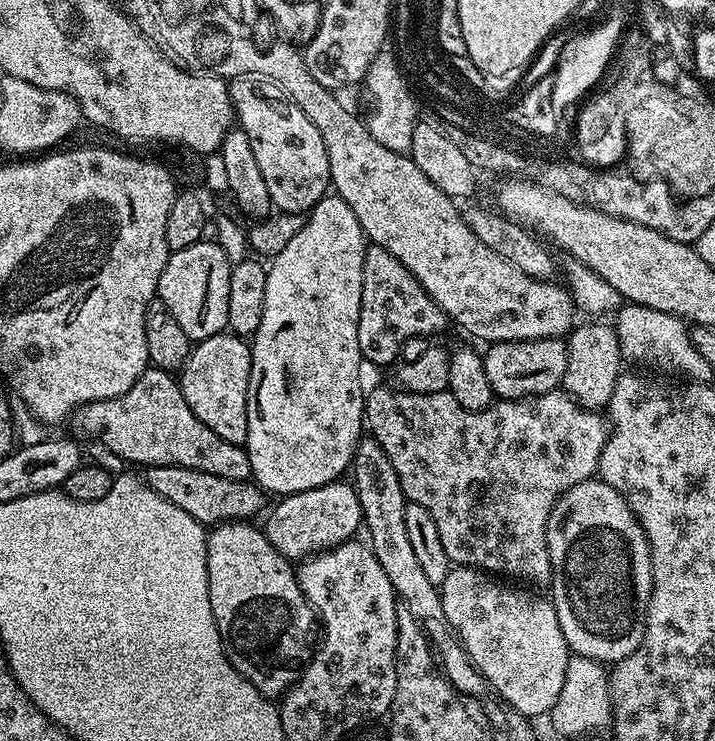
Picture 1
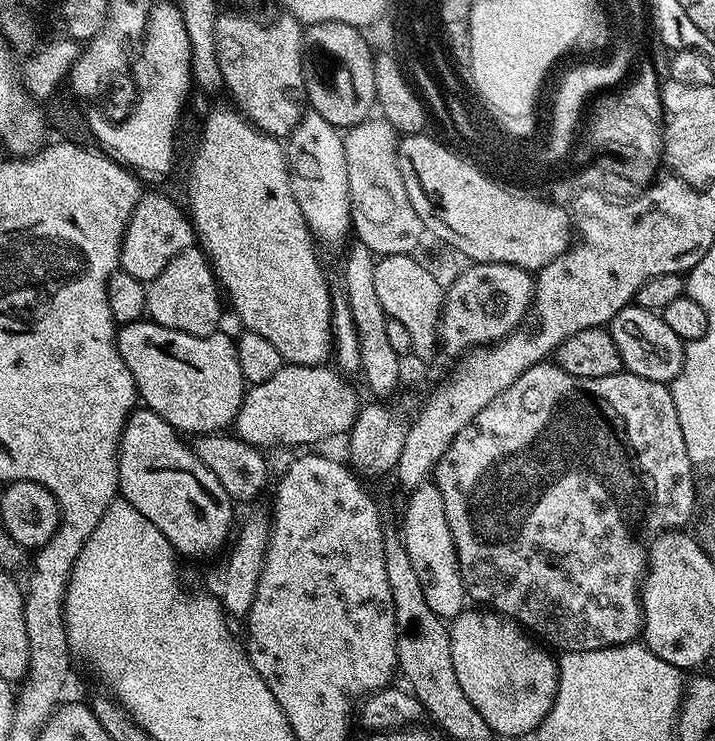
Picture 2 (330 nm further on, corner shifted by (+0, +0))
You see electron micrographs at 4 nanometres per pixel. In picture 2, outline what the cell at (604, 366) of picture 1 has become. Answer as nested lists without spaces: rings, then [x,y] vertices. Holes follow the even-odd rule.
[[[633,302],[614,314],[610,331],[624,363],[623,371],[638,374],[638,378],[650,378],[650,382],[671,385],[672,379],[682,370],[686,355],[685,341],[680,340],[670,326],[666,326],[661,313],[642,310]]]

